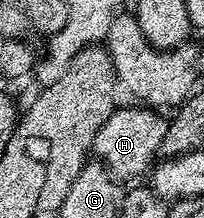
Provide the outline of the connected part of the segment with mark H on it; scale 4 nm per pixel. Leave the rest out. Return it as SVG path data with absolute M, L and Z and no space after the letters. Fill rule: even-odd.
M141 104L119 106L110 114L109 120L101 126L101 131L94 137L92 151L107 167L112 177L125 182L144 174L152 167L154 157L158 155L159 144L167 130L168 119L163 118L156 109Z

